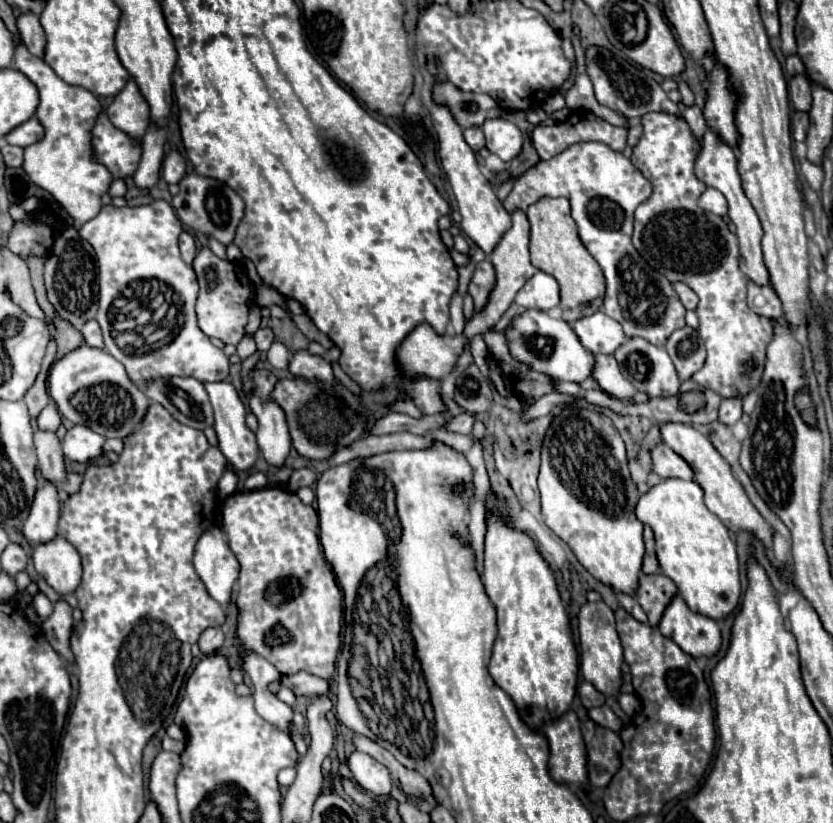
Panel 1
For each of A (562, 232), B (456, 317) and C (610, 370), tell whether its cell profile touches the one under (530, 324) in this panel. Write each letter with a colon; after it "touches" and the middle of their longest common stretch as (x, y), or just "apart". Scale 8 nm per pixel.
A: touches (564, 319)
B: apart
C: touches (593, 365)

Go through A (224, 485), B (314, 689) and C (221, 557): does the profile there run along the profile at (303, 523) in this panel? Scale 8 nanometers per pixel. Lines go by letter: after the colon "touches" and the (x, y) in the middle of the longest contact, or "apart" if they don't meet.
A: touches (230, 495)
B: touches (308, 672)
C: touches (233, 554)

